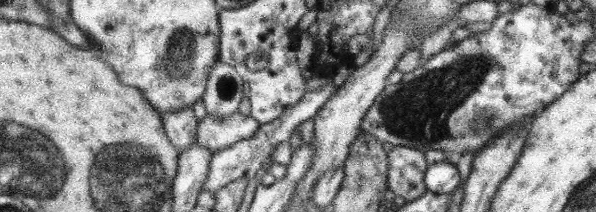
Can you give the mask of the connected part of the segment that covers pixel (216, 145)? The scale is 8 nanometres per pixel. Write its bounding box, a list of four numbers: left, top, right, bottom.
[197,113,260,153]

